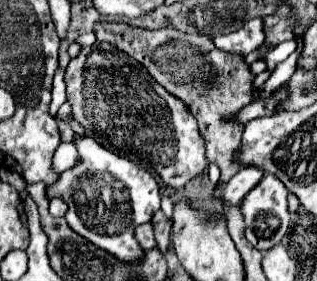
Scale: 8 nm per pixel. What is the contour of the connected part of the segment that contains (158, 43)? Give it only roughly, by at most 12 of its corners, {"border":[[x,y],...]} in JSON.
{"border":[[99,20],[99,42],[141,62],[187,102],[221,182],[253,74],[209,36]]}

